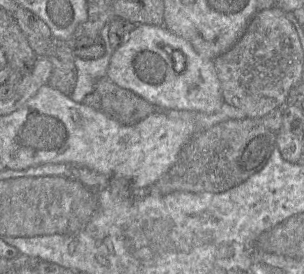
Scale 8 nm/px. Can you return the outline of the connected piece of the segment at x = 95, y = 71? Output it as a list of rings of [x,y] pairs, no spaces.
[[[106,23],[100,33],[105,46],[105,53],[101,58],[90,60],[77,56],[74,58],[77,80],[69,97],[77,103],[82,103],[83,99],[94,91],[97,80],[107,75],[110,58],[114,51],[109,41],[109,27],[110,23]]]

